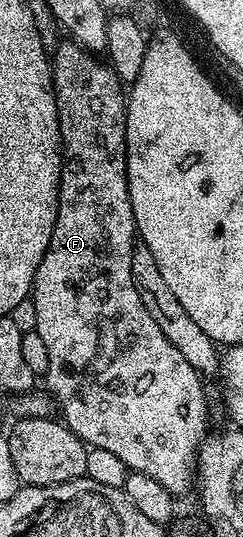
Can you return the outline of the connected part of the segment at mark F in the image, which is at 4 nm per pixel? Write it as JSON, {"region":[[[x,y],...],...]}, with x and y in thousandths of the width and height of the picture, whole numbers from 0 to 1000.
{"region":[[[288,74],[247,76],[243,86],[230,88],[210,108],[210,140],[226,151],[226,184],[243,210],[243,261],[259,283],[259,318],[243,330],[243,385],[218,439],[202,447],[202,462],[185,462],[185,477],[169,477],[169,492],[152,499],[152,514],[128,531],[119,549],[136,574],[152,574],[152,611],[144,615],[169,626],[169,633],[185,633],[185,650],[202,655],[202,685],[185,698],[198,719],[189,724],[235,750],[235,764],[259,769],[247,771],[255,784],[272,786],[280,797],[337,823],[354,823],[362,832],[395,831],[432,834],[444,842],[469,842],[523,868],[527,877],[630,886],[630,894],[658,896],[667,903],[782,901],[798,907],[811,898],[807,868],[819,829],[835,825],[835,818],[860,806],[852,734],[835,728],[844,711],[650,611],[551,533],[539,505],[547,469],[564,456],[564,430],[523,341],[523,184],[510,155],[490,151],[490,143],[457,132],[453,121],[420,106],[395,104],[379,95],[333,89]]]}

